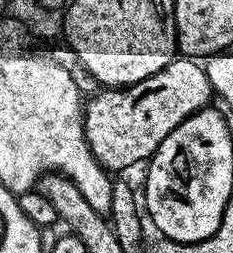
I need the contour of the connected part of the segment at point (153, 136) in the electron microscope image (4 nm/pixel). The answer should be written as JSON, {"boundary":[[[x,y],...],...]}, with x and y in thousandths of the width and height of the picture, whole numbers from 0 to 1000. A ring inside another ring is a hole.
{"boundary":[[[760,221],[725,257],[691,269],[691,285],[541,348],[464,352],[429,387],[382,403],[356,439],[356,502],[382,585],[416,636],[481,676],[528,672],[541,656],[579,656],[597,636],[609,644],[618,632],[644,628],[648,613],[665,609],[674,585],[704,561],[712,538],[760,506],[760,494],[785,486],[845,439],[884,431],[901,415],[897,395],[914,387],[914,375],[918,356],[897,332],[867,257],[833,233]]]}

